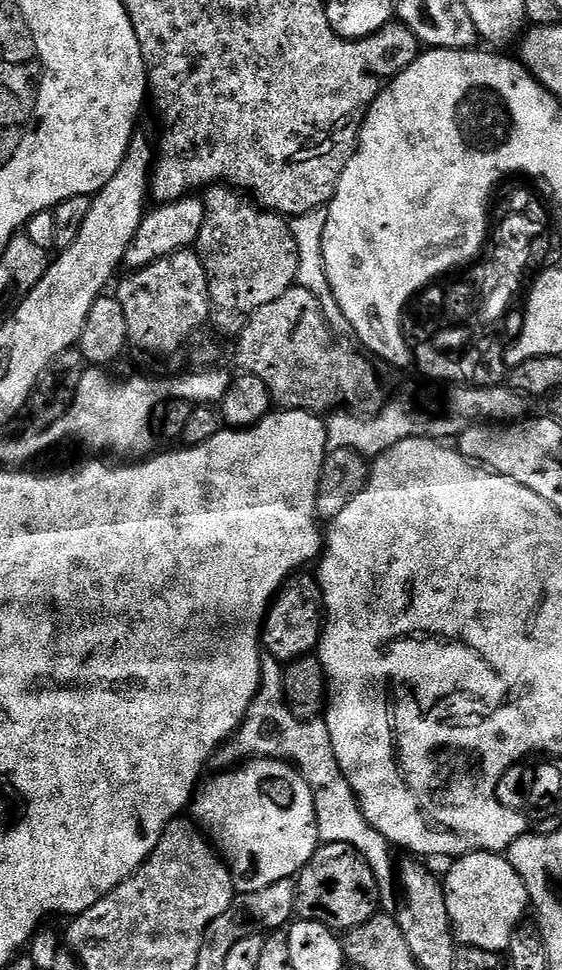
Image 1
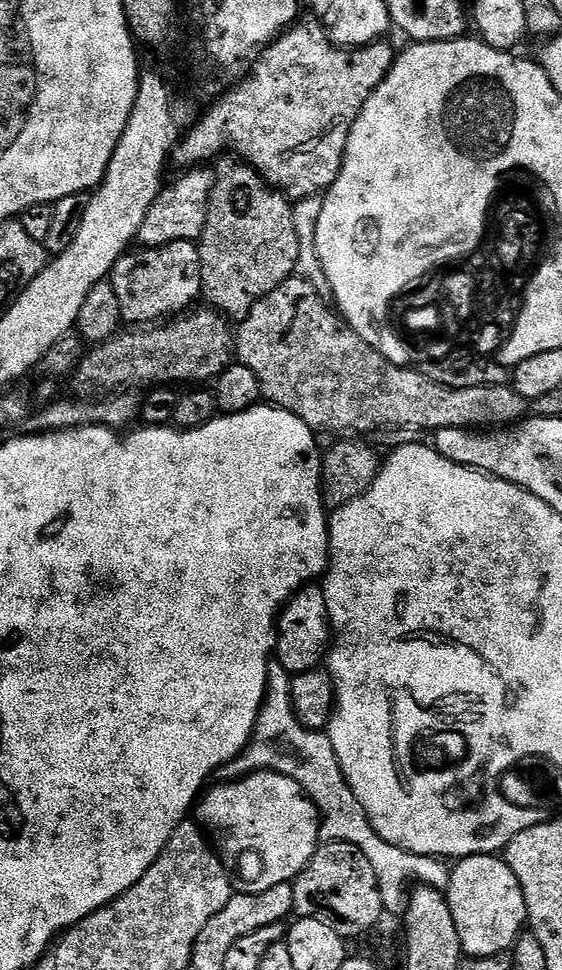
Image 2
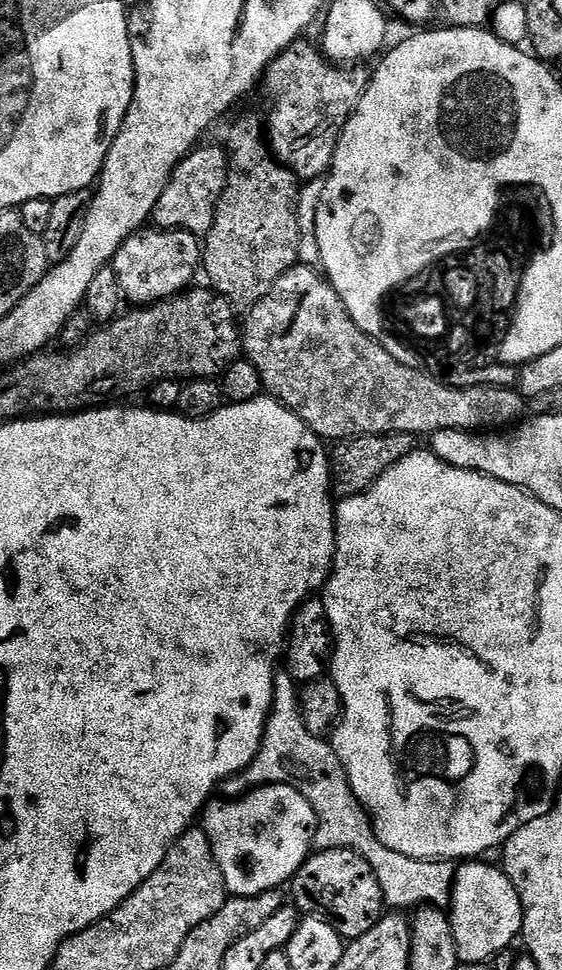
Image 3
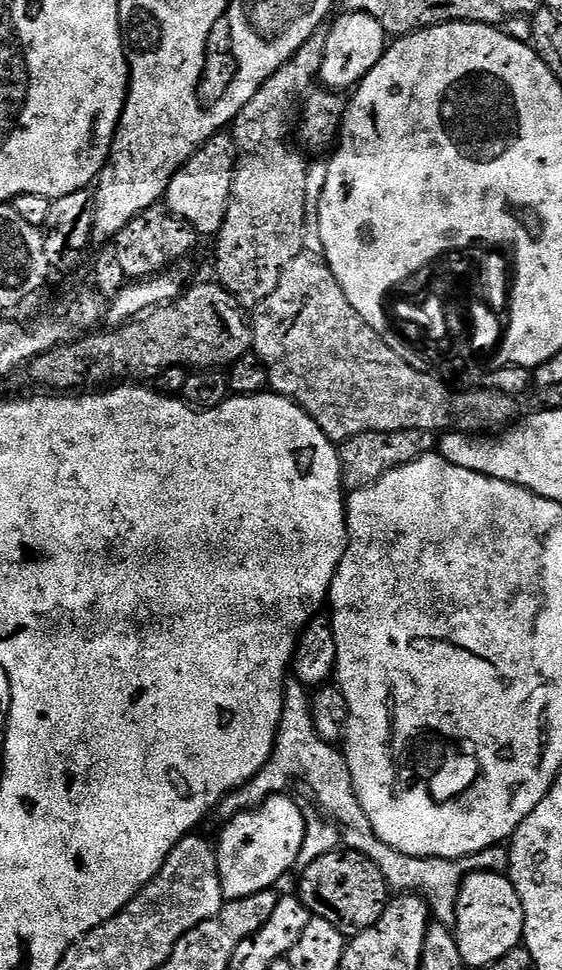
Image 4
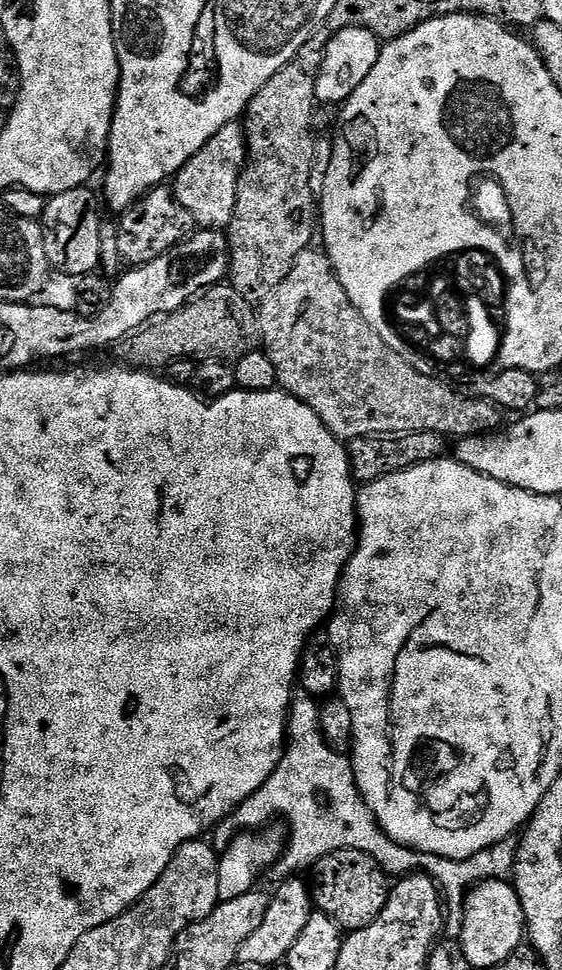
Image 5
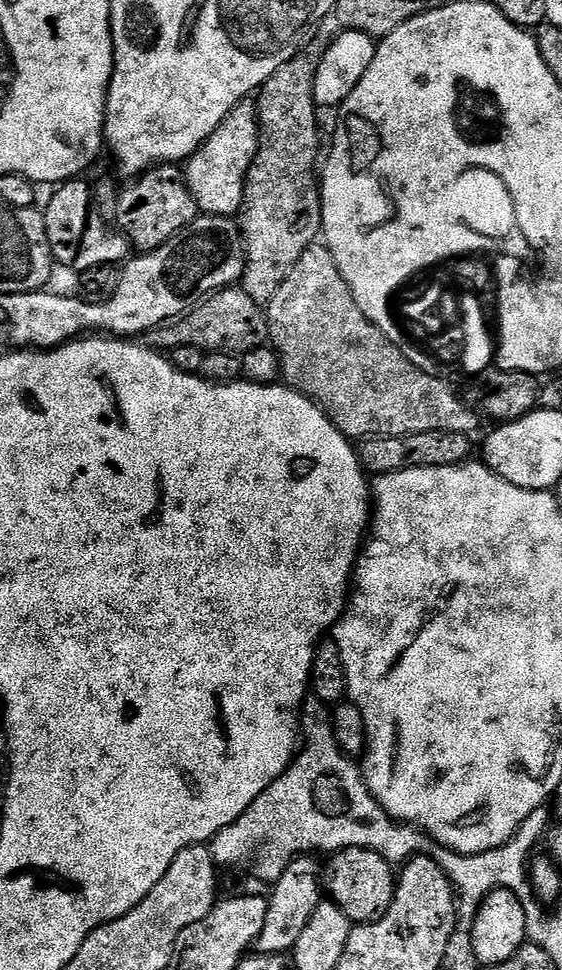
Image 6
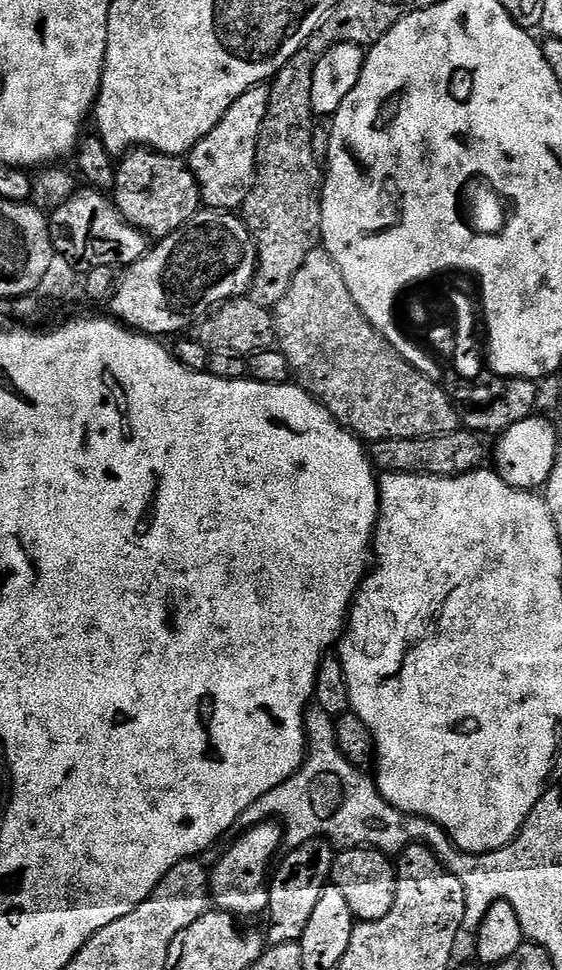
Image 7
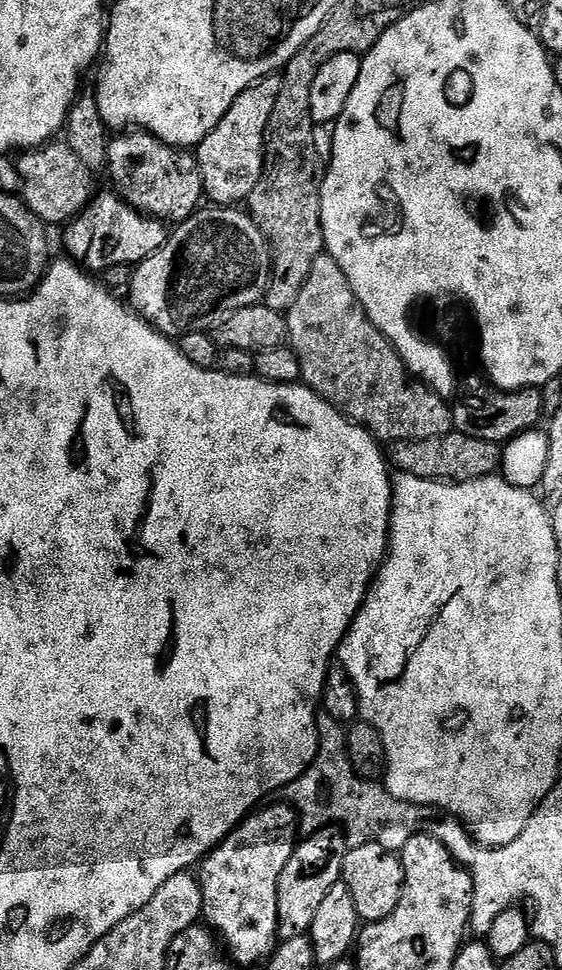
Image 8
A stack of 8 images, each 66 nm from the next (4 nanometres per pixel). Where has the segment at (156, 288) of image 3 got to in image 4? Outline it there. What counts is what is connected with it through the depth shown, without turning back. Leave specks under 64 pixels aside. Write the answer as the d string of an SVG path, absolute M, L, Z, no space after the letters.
M157 206L140 212L115 238L120 265L129 281L146 280L160 272L179 265L187 252L196 248L198 233L180 216L168 211L167 207Z

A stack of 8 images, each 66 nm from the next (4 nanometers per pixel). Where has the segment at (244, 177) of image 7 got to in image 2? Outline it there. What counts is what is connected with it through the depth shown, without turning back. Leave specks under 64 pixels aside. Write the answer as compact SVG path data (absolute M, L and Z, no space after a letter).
M201 166L185 171L172 185L161 187L154 206L146 213L142 221L142 230L138 230L135 243L146 248L157 248L159 244L199 241L202 230L206 230L206 216L210 210L210 194L214 190L216 172L208 166Z

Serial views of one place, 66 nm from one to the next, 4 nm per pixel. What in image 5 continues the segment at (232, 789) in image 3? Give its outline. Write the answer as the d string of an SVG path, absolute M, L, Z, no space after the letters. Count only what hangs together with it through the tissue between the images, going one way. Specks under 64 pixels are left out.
M299 690L293 692L292 705L288 711L284 756L278 762L274 774L266 778L261 788L254 790L254 794L250 794L246 802L238 805L225 820L216 825L215 847L223 850L237 836L271 825L275 821L272 819L276 812L285 820L283 823L286 825L287 836L284 853L266 873L266 880L272 886L285 884L287 880L307 873L310 866L315 866L322 857L334 850L362 850L362 854L370 854L370 858L378 861L381 870L388 873L389 877L403 878L415 872L432 877L446 905L446 936L452 942L459 941L462 934L464 900L469 892L484 880L511 877L516 861L517 841L509 838L471 856L469 860L447 860L441 856L424 854L416 864L417 857L413 849L391 840L376 823L356 785L351 759L330 750L330 746L324 741L320 732L320 704L317 697Z

